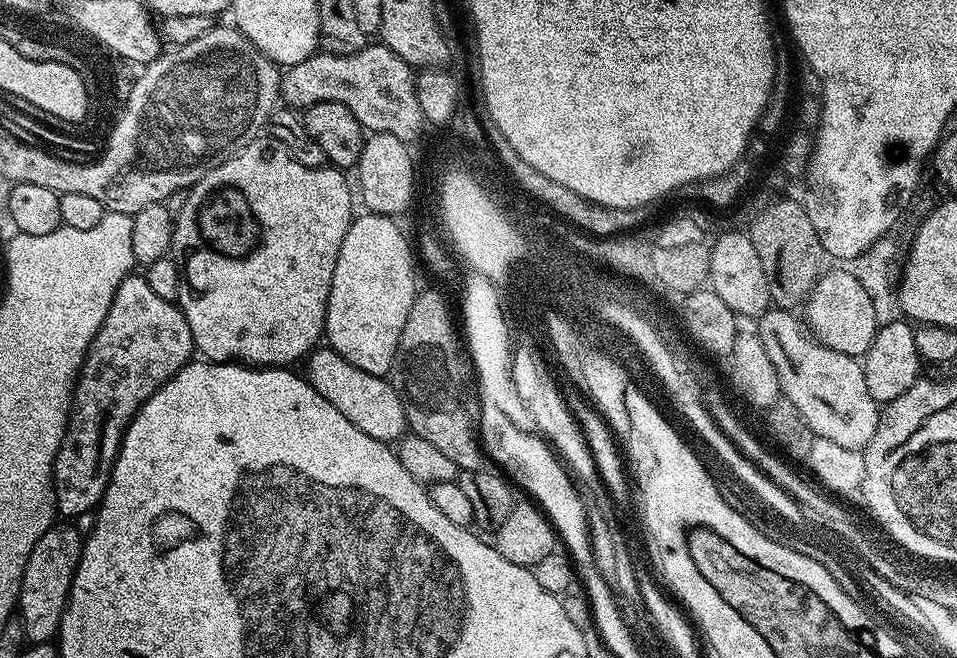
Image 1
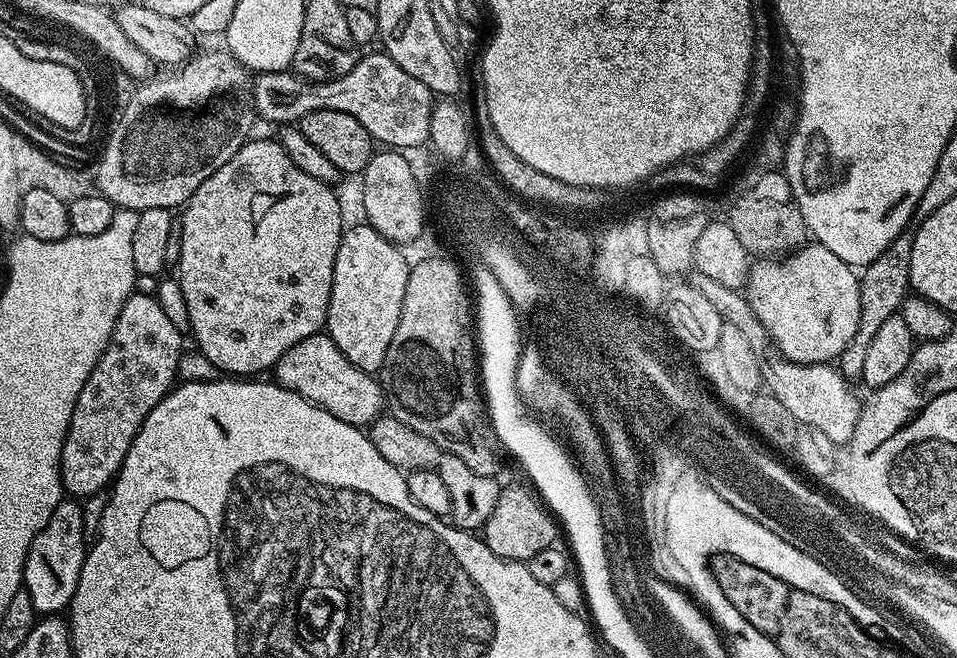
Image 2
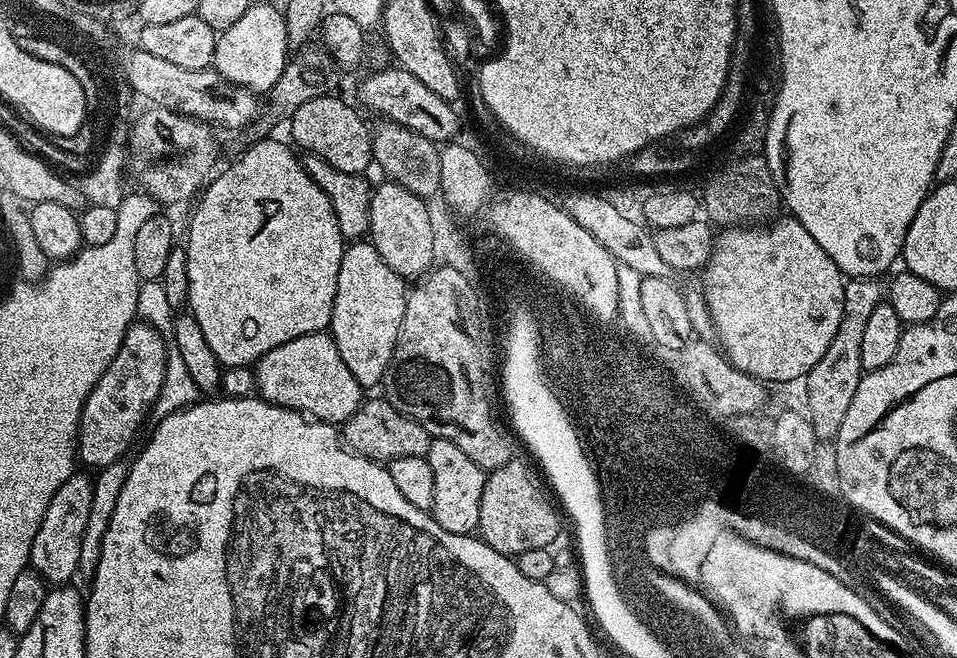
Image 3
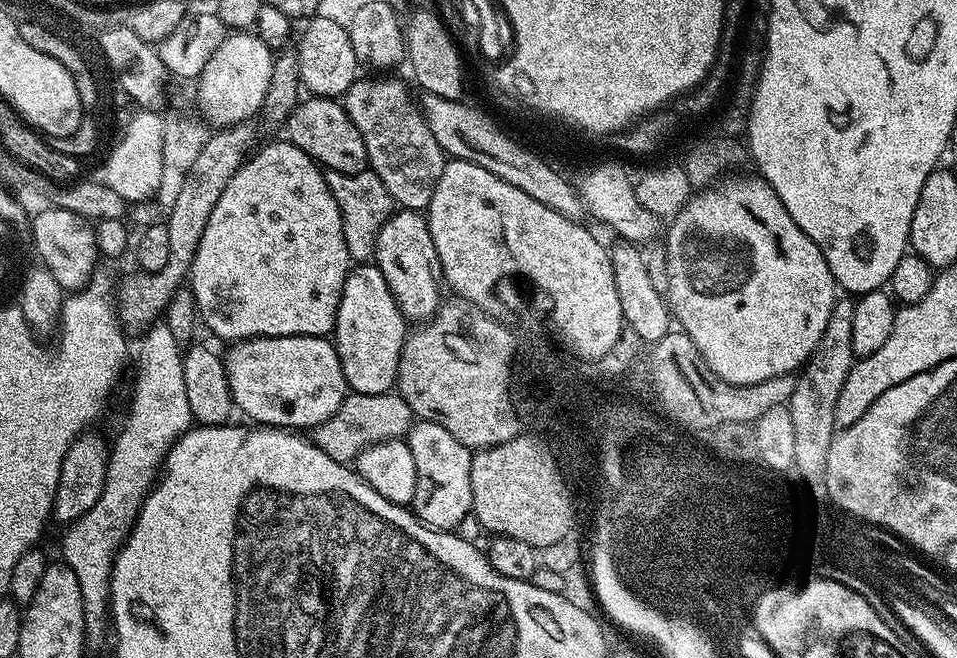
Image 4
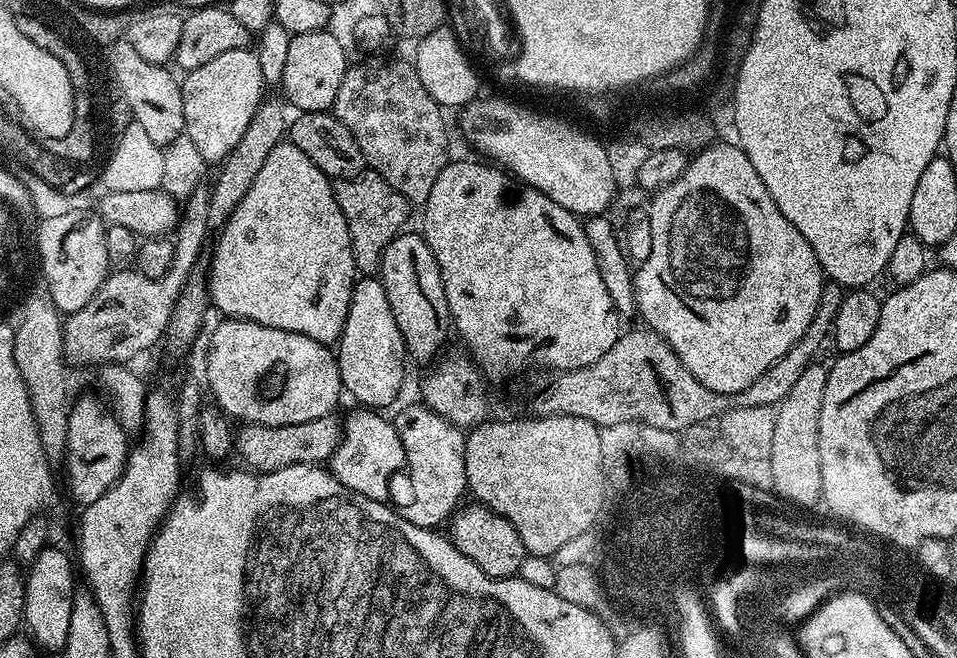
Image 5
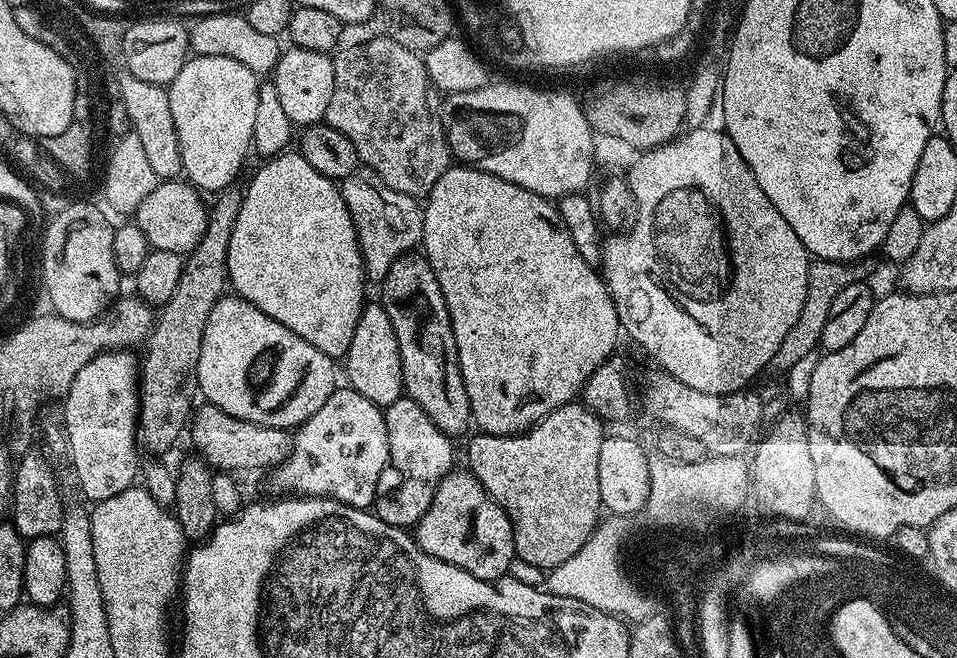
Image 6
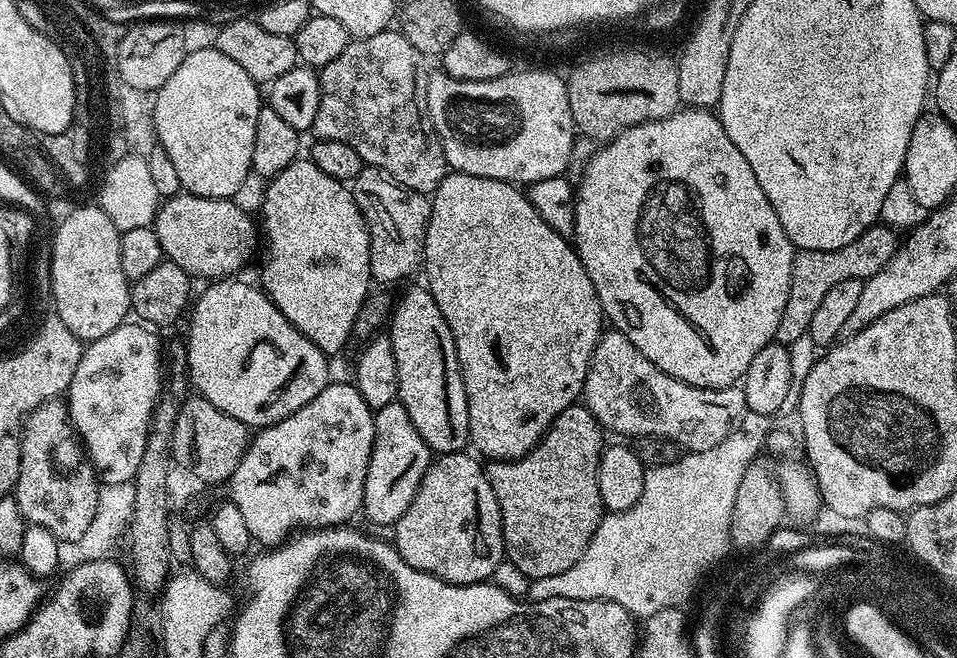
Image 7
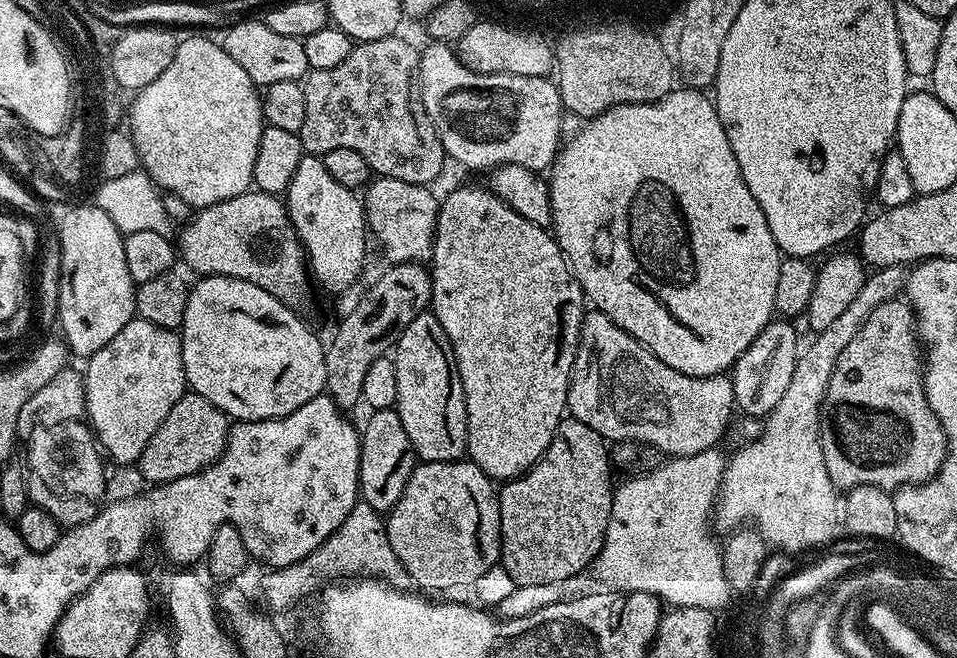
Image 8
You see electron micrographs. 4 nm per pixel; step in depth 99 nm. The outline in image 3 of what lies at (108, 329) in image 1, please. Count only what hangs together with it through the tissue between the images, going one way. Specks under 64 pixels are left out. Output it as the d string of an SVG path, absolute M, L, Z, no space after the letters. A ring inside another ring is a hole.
M133 322L126 330L122 338L122 346L118 346L118 354L114 354L114 362L106 366L106 374L98 378L94 390L90 390L82 406L80 429L76 435L76 454L79 463L85 469L108 468L111 464L119 464L125 459L123 456L127 454L128 447L135 442L136 435L139 434L140 427L144 424L144 419L147 418L148 412L150 416L156 399L160 397L162 378L166 378L166 362L170 351L169 345L164 345L164 340L166 342L165 333L159 332L155 326L147 322Z

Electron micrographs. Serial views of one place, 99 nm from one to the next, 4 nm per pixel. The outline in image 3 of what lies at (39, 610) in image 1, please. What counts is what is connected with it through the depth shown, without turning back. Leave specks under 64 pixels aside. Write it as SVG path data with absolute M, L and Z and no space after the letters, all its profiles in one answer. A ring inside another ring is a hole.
M77 470L72 477L58 490L54 490L54 498L50 498L50 506L46 506L46 514L42 526L38 526L38 534L34 534L34 546L30 550L30 567L49 585L64 586L73 575L77 575L82 554L82 538L86 530L86 522L90 518L90 506L94 502L94 480L91 475Z

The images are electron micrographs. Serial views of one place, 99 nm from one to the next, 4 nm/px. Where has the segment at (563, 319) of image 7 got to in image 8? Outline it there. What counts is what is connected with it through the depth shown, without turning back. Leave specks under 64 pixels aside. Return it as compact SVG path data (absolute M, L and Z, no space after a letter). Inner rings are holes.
M487 187L456 188L448 197L440 200L440 213L436 219L436 237L432 243L430 257L430 271L432 274L432 315L442 322L442 330L446 330L446 338L450 338L450 346L454 350L456 369L462 382L466 414L468 415L468 450L467 459L480 467L494 482L507 482L523 476L540 461L542 454L550 446L556 428L565 419L568 403L568 379L572 376L574 358L578 354L580 327L584 321L586 311L586 297L572 267L562 254L555 235L548 228L529 222L518 214L502 198L495 196Z

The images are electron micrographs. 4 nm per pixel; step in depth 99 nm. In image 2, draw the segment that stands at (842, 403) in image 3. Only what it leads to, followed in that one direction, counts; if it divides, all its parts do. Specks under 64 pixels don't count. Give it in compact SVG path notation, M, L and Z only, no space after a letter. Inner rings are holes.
M904 231L882 250L874 262L870 262L859 273L860 278L860 317L858 318L858 334L842 350L838 358L838 369L844 377L856 378L860 376L862 366L866 366L866 350L870 346L870 338L878 334L878 329L882 327L882 322L886 318L897 315L900 305L903 304L905 296L909 295L908 279L910 278L910 250L914 246L914 238L911 231Z

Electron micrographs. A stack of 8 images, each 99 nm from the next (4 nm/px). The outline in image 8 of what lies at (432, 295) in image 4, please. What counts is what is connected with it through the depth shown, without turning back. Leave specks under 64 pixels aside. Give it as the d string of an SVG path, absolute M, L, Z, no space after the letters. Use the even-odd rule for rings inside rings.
M431 311L419 313L400 332L394 344L394 359L398 374L398 398L394 407L402 418L406 438L410 438L417 457L421 461L461 459L468 450L468 415L454 350L450 346L450 338L446 338L446 330L442 330L442 322L438 322Z

